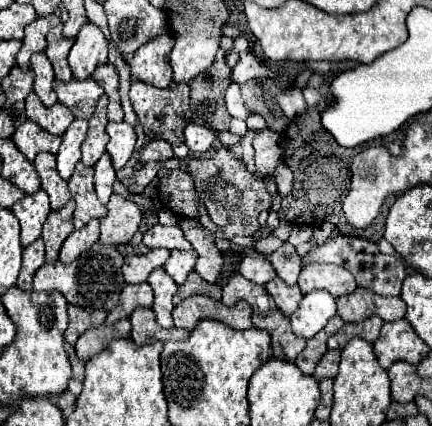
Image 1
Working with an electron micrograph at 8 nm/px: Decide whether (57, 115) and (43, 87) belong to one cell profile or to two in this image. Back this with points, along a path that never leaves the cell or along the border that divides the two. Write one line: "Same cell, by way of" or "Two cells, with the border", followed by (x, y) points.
Two cells, with the border (32, 92), (37, 94), (39, 101), (45, 107), (52, 107), (58, 102)

